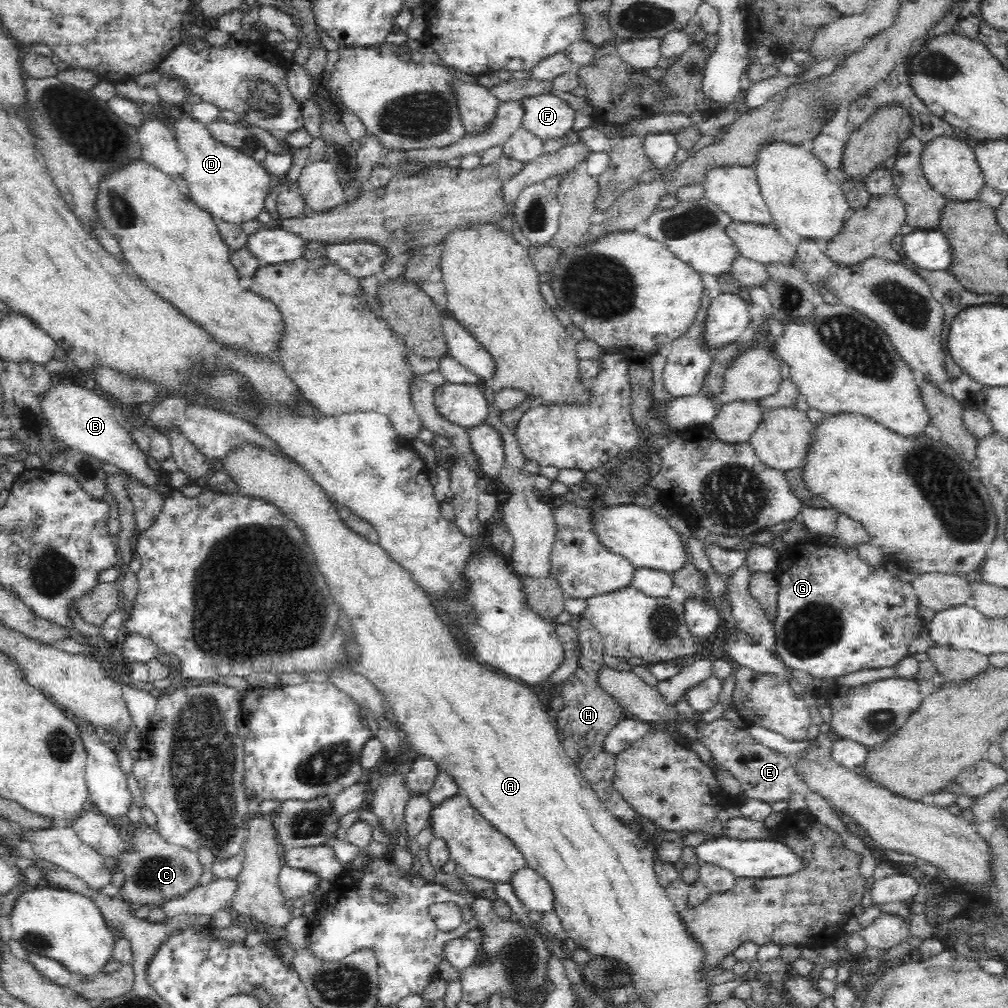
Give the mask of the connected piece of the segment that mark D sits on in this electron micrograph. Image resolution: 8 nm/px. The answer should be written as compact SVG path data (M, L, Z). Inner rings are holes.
M191 115L178 116L178 122L175 118L174 127L176 138L188 159L188 168L182 179L189 187L189 198L208 211L215 220L240 225L258 218L258 214L264 210L268 190L275 182L266 168L242 151L214 140L205 125Z

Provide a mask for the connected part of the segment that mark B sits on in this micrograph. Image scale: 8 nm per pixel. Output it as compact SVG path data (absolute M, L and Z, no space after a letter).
M54 379L52 386L40 394L38 407L54 440L63 443L72 451L87 454L102 463L113 464L120 470L125 470L144 486L158 487L160 474L152 470L153 462L118 423L116 409L104 395L98 396L88 388Z

